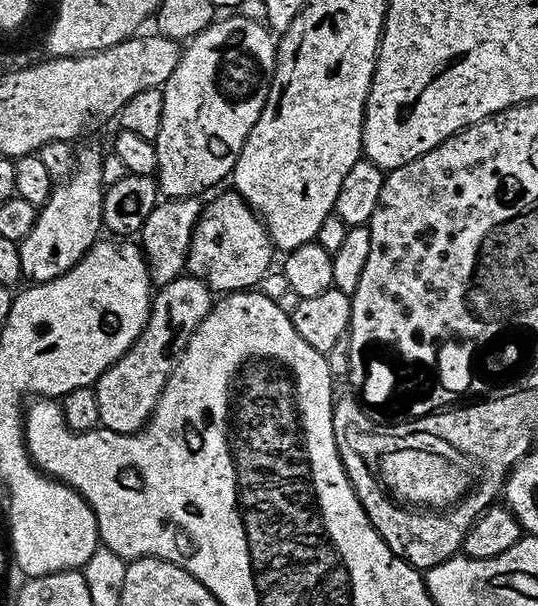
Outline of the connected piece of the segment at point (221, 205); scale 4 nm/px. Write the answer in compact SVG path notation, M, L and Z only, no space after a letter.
M235 193L217 200L212 207L208 206L205 215L189 247L190 266L203 270L202 278L215 293L243 293L258 288L255 286L270 269L273 254L264 220Z

